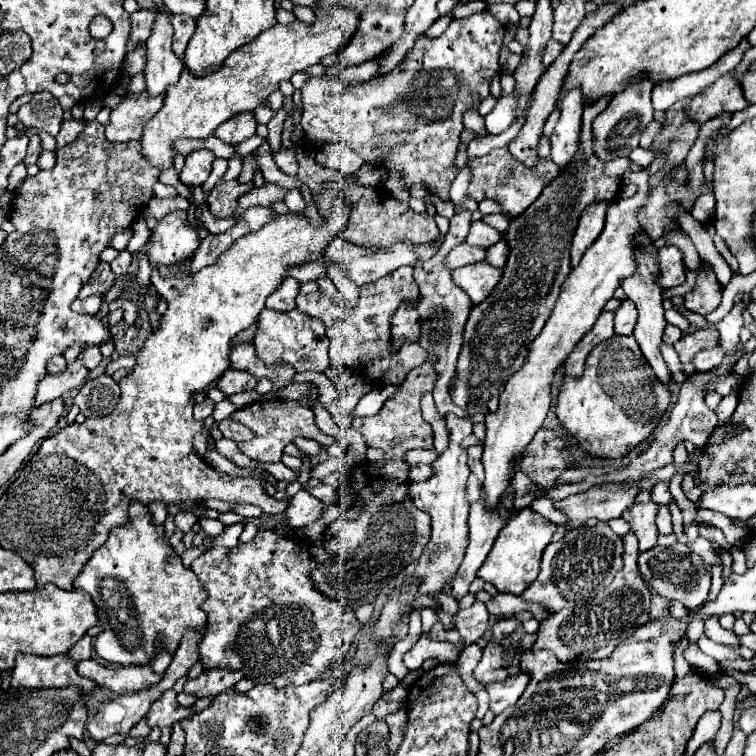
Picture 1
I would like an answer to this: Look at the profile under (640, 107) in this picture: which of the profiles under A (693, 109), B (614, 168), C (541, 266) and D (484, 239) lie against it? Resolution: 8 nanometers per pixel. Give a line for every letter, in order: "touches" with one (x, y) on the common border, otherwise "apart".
A: apart
B: touches (617, 158)
C: touches (592, 133)
D: apart

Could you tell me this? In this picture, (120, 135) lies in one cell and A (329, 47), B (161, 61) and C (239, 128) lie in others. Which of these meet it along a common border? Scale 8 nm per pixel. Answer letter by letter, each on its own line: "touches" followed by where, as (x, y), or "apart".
A: touches (152, 116)
B: touches (152, 96)
C: apart

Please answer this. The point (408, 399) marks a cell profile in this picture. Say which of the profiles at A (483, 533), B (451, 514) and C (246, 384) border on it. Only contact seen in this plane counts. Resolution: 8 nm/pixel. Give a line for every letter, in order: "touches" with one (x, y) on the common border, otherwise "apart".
A: apart
B: touches (424, 512)
C: apart

